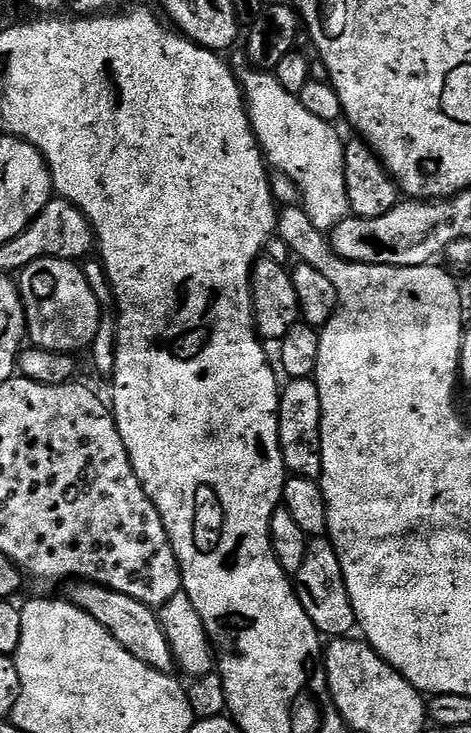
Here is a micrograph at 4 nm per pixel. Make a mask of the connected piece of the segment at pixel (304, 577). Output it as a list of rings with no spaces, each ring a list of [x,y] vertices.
[[[327,538],[309,539],[306,562],[302,562],[302,570],[294,573],[294,587],[306,614],[310,614],[314,626],[325,637],[344,638],[351,633],[348,632],[351,628],[357,627],[354,606],[346,590],[340,559],[331,540]]]

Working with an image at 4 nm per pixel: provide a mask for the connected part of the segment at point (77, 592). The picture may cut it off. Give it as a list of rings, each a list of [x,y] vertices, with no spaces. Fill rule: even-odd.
[[[76,582],[71,585],[71,588],[71,603],[86,614],[90,614],[90,618],[94,618],[114,639],[122,642],[122,646],[126,646],[126,650],[130,650],[130,654],[134,654],[134,658],[146,662],[146,666],[159,672],[171,673],[173,671],[174,657],[171,644],[167,640],[167,634],[160,624],[157,609],[153,605],[138,602],[138,598],[134,598],[130,594],[110,590],[101,584]]]

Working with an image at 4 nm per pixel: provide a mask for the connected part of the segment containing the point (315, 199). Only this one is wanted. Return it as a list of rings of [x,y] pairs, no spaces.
[[[244,54],[231,57],[230,67],[244,89],[248,117],[265,161],[275,171],[277,168],[300,191],[299,203],[316,229],[325,234],[331,233],[350,215],[344,173],[345,141],[340,140],[333,125],[310,114],[310,110],[302,106],[299,96],[285,90],[275,71],[256,67]]]

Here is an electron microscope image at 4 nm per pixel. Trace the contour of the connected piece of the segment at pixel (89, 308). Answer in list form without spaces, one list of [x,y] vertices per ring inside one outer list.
[[[39,260],[30,266],[26,266],[23,272],[19,273],[18,283],[20,292],[24,296],[24,309],[26,318],[31,322],[30,336],[35,347],[43,348],[46,351],[57,353],[80,354],[80,351],[87,349],[96,340],[100,329],[100,314],[102,303],[96,297],[90,281],[84,277],[84,272],[71,260]]]

